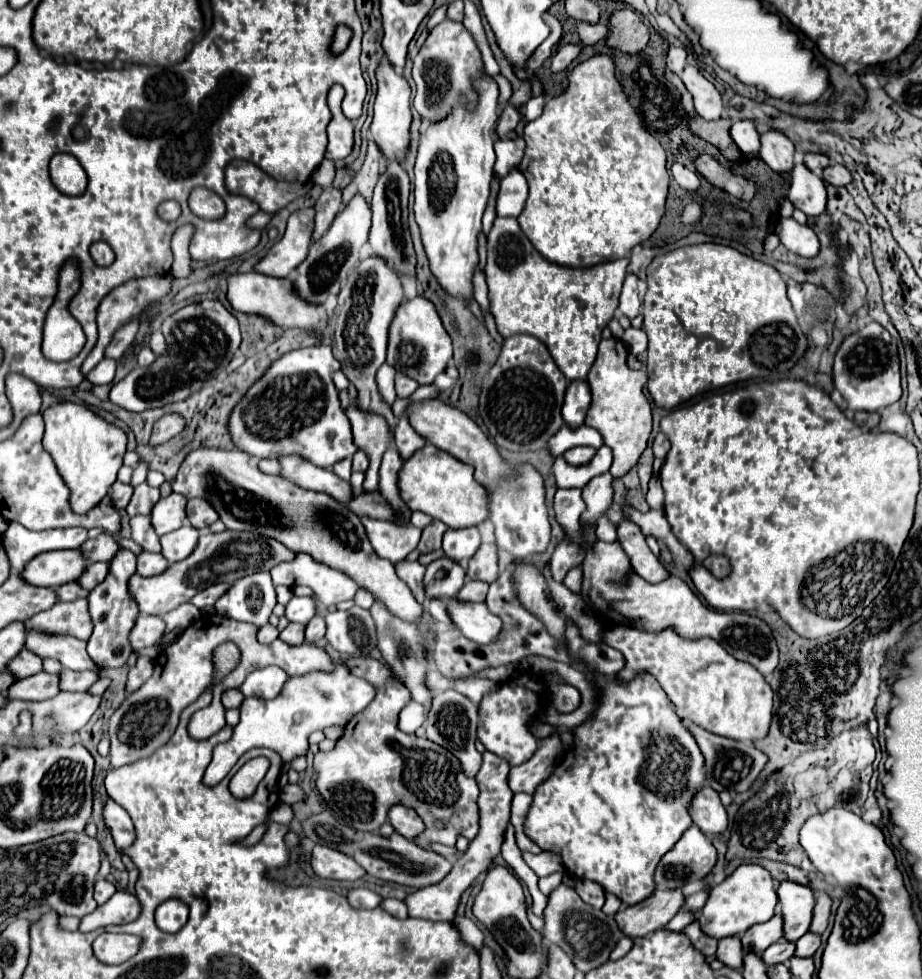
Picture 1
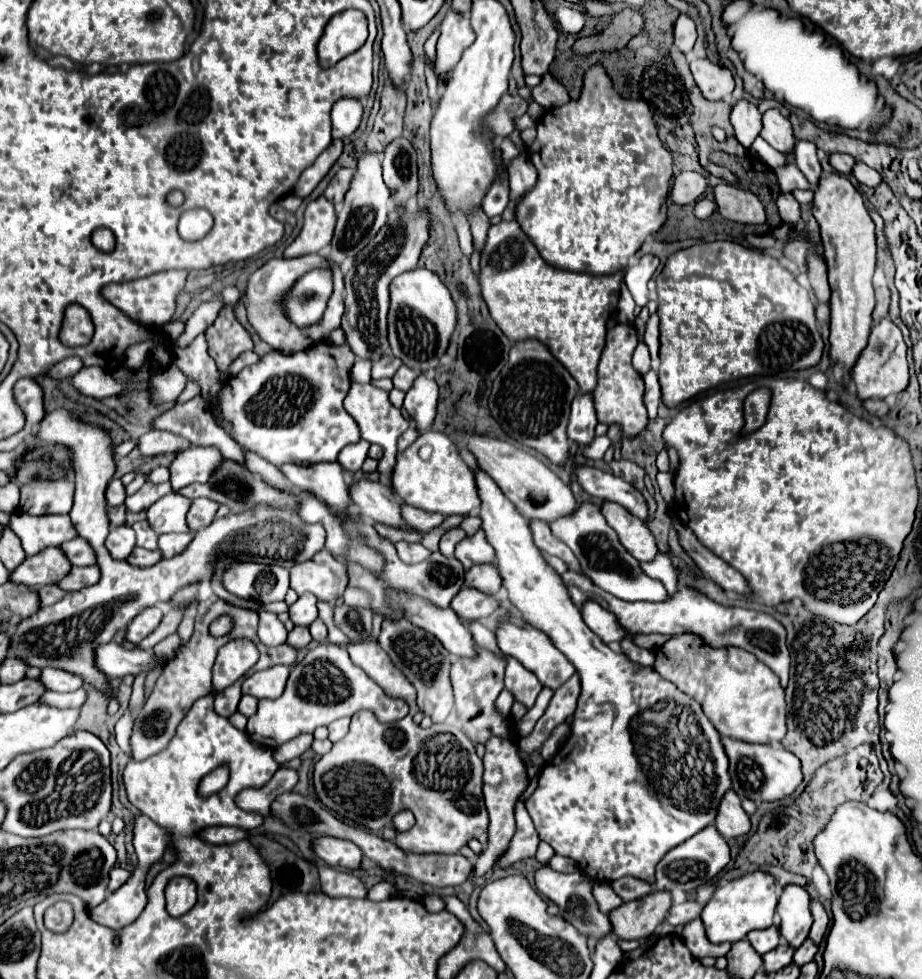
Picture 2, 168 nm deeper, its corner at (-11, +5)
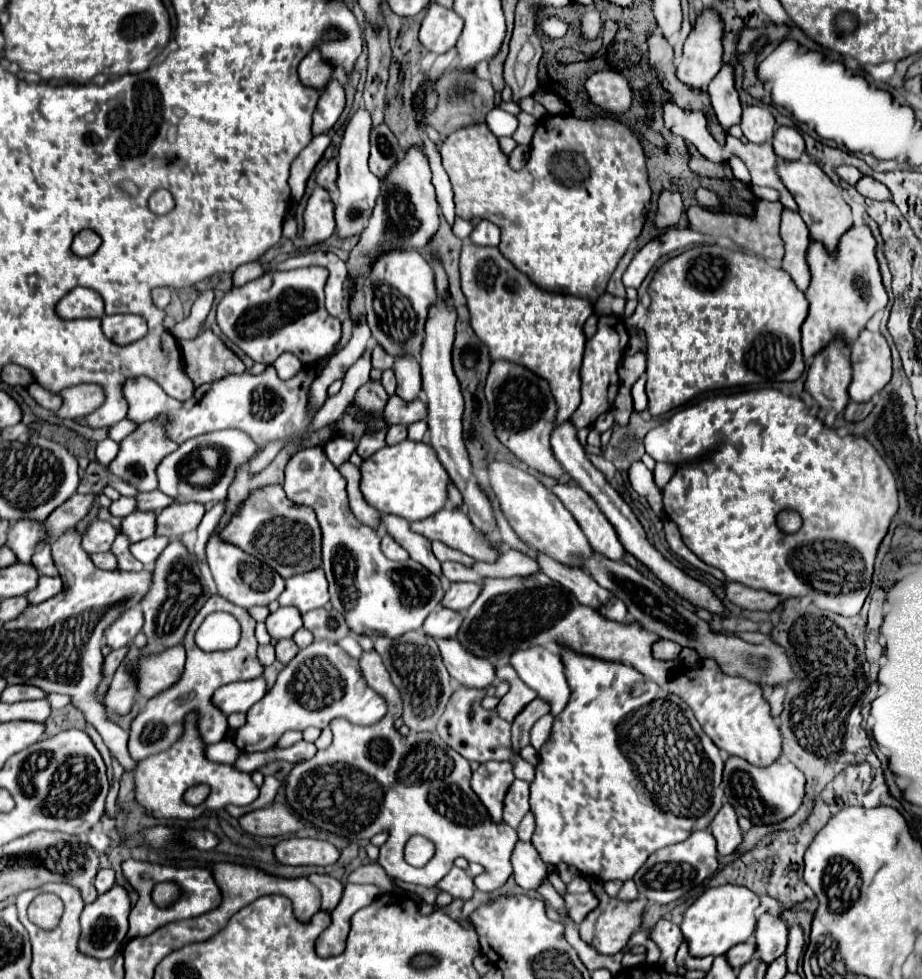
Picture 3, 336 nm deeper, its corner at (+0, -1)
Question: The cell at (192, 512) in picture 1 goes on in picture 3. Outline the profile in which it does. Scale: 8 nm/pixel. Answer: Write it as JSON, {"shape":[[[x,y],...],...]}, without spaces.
{"shape":[[[174,502],[172,506],[166,506],[156,516],[156,536],[178,538],[186,532],[192,532],[192,530],[198,528],[202,516],[204,516],[204,506],[202,504]]]}

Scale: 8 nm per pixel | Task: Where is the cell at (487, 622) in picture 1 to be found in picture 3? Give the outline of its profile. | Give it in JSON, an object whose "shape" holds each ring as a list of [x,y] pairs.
{"shape":[[[530,646],[526,650],[516,650],[510,656],[510,664],[530,688],[538,692],[538,698],[550,704],[550,714],[558,716],[568,700],[570,686],[564,674],[564,664],[554,648]]]}

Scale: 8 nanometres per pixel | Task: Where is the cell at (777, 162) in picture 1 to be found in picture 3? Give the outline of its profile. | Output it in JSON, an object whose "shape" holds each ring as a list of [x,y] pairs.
{"shape":[[[744,106],[740,128],[742,128],[744,136],[754,144],[772,142],[772,136],[776,130],[776,120],[770,114],[770,110],[764,106]]]}

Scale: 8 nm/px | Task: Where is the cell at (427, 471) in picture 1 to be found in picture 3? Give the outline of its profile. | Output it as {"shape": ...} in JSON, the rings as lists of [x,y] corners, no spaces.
{"shape":[[[404,440],[396,446],[384,446],[360,466],[360,492],[366,502],[384,514],[396,514],[408,522],[428,518],[444,508],[448,498],[448,480],[450,476],[436,458],[432,446],[412,440]]]}

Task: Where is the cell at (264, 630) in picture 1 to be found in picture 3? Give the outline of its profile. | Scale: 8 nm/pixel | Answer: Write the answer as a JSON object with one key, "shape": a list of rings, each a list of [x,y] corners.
{"shape":[[[258,646],[258,662],[268,668],[274,662],[274,646]]]}

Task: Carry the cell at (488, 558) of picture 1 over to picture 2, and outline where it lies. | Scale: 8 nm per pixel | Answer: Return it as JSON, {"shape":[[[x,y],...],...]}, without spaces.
{"shape":[[[477,564],[465,574],[465,584],[471,588],[477,588],[487,594],[497,594],[501,588],[503,578],[499,576],[499,570],[495,564]]]}

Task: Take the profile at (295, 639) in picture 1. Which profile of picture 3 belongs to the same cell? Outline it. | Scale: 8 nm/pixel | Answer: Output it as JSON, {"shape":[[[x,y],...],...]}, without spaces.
{"shape":[[[278,640],[276,642],[276,660],[280,664],[286,666],[296,654],[298,654],[298,646],[294,644],[294,640]]]}

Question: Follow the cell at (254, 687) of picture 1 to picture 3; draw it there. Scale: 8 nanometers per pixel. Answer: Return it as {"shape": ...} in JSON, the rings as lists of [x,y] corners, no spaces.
{"shape":[[[264,678],[248,680],[248,682],[234,682],[218,688],[212,696],[212,704],[220,708],[226,716],[234,712],[248,712],[262,696],[266,694]]]}

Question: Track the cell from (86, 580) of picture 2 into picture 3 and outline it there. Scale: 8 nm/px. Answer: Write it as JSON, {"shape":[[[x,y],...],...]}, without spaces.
{"shape":[[[40,576],[40,582],[36,584],[36,590],[30,590],[26,594],[30,604],[40,604],[52,596],[56,596],[62,590],[62,580],[56,578],[48,578],[48,576]]]}

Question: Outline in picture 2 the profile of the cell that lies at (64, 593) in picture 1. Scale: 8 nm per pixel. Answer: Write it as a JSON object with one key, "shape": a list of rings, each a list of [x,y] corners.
{"shape":[[[55,584],[55,586],[43,586],[43,588],[37,588],[37,594],[39,594],[41,602],[43,602],[41,606],[51,606],[51,604],[63,600],[63,596],[65,596],[65,592],[61,592],[57,584]]]}

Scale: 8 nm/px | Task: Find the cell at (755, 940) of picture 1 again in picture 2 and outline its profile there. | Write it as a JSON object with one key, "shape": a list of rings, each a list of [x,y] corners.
{"shape":[[[773,924],[771,928],[749,932],[749,934],[747,934],[747,940],[749,940],[751,946],[757,950],[757,954],[763,956],[765,952],[771,952],[773,948],[779,946],[781,936],[779,936],[779,928],[777,928],[777,924]]]}

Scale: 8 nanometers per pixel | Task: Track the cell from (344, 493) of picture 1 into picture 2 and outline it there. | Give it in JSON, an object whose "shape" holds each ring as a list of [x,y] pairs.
{"shape":[[[361,478],[349,484],[349,498],[363,520],[383,522],[389,526],[405,526],[399,514],[399,500],[385,484]]]}

